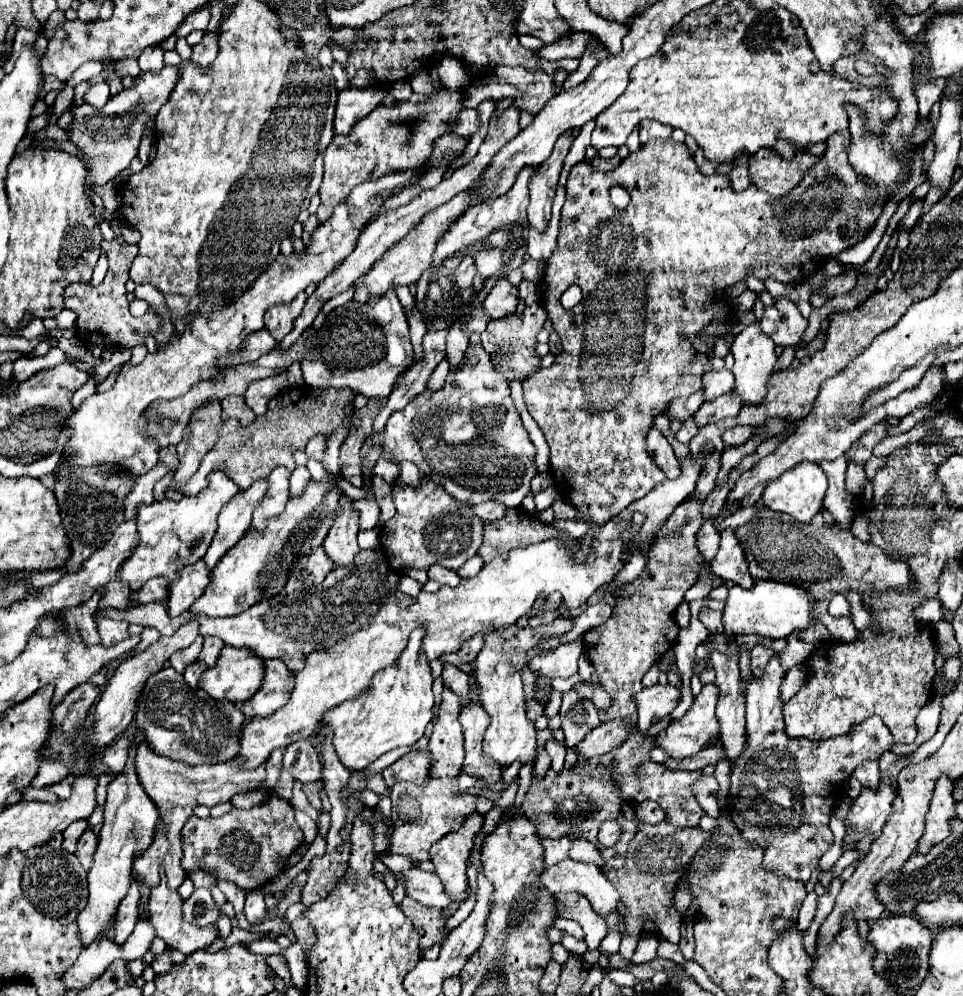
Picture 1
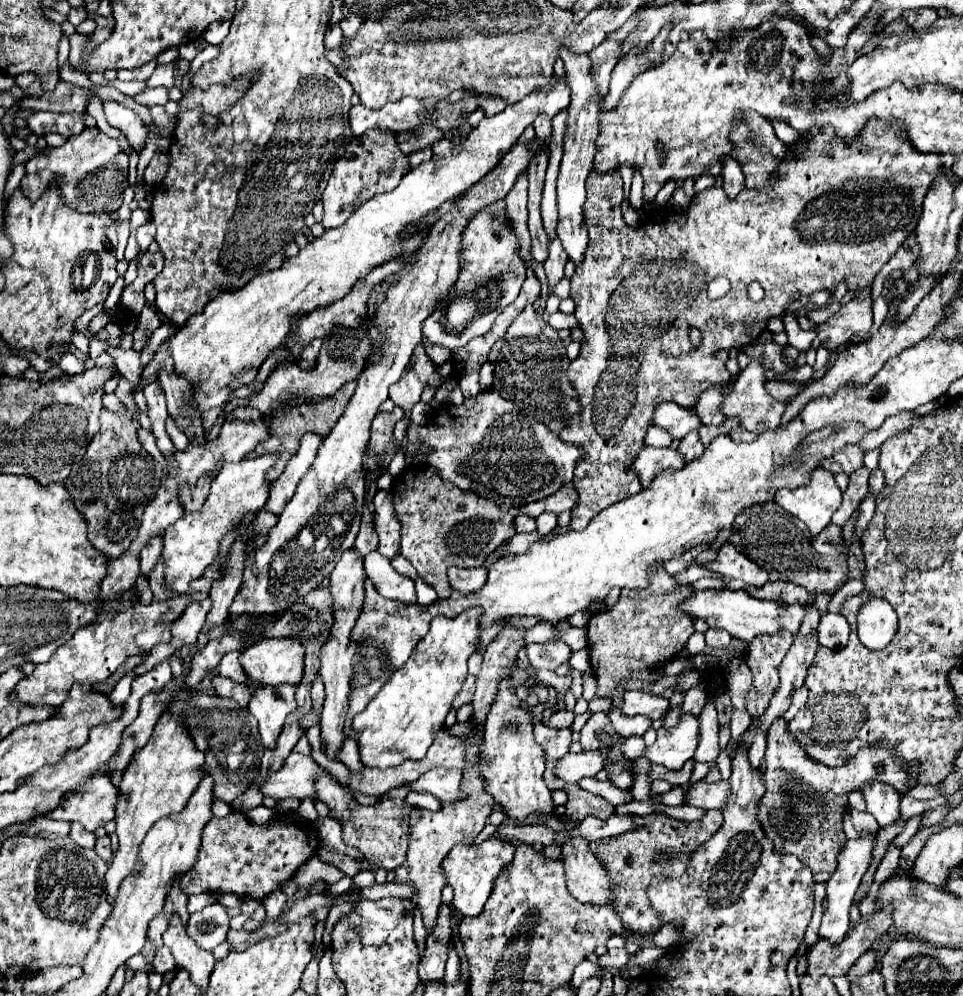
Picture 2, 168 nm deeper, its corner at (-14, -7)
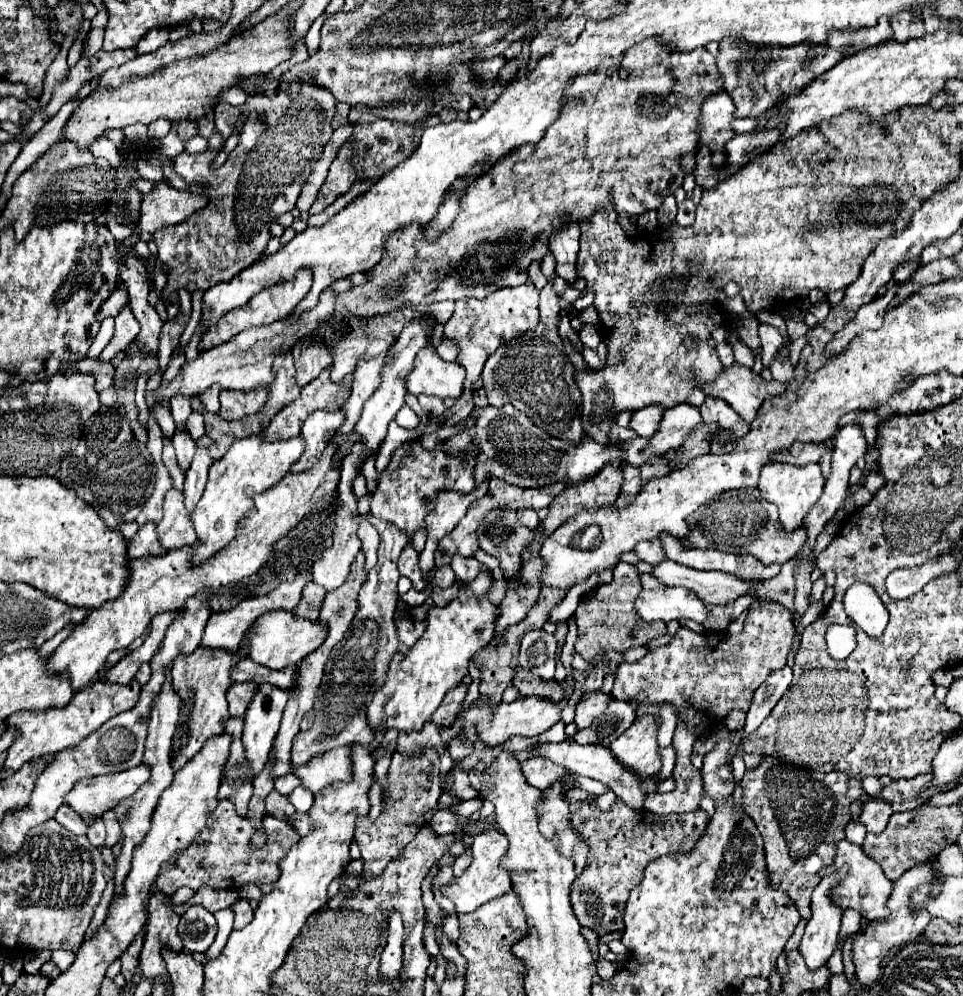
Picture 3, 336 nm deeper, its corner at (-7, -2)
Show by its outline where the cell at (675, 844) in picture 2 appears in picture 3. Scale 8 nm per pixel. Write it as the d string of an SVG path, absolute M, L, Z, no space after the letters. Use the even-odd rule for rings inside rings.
M621 800L613 804L609 812L583 802L579 810L571 814L571 824L581 832L589 844L587 866L571 886L571 904L581 926L593 928L599 936L607 932L623 932L623 908L629 898L629 890L637 886L645 866L665 854L687 852L703 834L709 822L709 814L697 808L687 814L657 816L649 810L631 810Z

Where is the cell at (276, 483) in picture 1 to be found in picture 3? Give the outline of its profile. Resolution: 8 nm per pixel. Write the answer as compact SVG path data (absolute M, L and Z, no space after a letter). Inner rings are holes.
M341 410L337 412L313 412L301 426L301 438L305 440L305 450L301 458L291 466L291 474L309 470L325 450L325 438L341 426Z

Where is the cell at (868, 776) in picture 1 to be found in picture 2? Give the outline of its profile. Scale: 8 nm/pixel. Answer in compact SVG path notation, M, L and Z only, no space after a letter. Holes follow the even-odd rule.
M872 783L862 789L866 809L872 813L880 827L892 825L900 817L900 793L886 783Z

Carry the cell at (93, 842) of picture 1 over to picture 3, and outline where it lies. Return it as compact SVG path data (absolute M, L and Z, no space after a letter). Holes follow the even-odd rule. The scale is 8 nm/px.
M95 818L95 824L89 826L87 830L87 838L95 848L101 848L105 844L105 824L101 818Z

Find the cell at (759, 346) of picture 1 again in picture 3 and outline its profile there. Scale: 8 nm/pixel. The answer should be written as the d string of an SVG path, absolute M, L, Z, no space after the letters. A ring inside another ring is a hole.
M705 400L699 406L699 410L703 416L703 422L707 422L707 424L717 422L719 428L731 430L733 434L737 432L739 424L741 424L741 416L725 400Z

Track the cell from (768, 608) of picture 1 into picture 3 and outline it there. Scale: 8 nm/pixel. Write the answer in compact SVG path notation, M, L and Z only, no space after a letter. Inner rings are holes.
M663 588L663 590L641 590L637 598L637 614L651 620L695 620L705 622L711 612L707 604L687 588Z

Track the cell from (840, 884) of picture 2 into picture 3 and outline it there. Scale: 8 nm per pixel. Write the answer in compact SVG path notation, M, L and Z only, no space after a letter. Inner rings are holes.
M847 866L825 876L819 882L819 886L813 890L813 898L811 898L813 916L811 920L807 920L807 928L799 944L799 952L803 954L811 970L827 964L839 940L839 924L841 924L843 908L831 900L831 892L845 878L845 874L847 874Z

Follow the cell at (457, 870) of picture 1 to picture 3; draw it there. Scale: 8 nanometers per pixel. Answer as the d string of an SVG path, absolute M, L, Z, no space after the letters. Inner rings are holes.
M485 830L481 834L477 834L473 838L473 844L471 844L471 854L473 854L473 862L469 864L469 868L453 878L453 882L449 886L443 886L441 888L441 894L451 898L457 912L473 912L477 910L481 904L505 894L511 890L511 880L509 880L509 872L501 868L499 860L501 856L505 854L505 846L507 846L507 838L505 834L501 834L499 830Z

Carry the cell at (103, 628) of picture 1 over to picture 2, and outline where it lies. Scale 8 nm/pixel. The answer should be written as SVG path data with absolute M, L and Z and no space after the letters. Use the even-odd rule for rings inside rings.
M162 533L162 535L154 535L154 537L144 545L144 549L140 551L140 553L142 553L140 569L142 569L142 573L146 573L146 575L148 575L148 571L152 569L152 563L156 563L156 561L160 559L160 551L162 551L162 537L164 537L164 533Z

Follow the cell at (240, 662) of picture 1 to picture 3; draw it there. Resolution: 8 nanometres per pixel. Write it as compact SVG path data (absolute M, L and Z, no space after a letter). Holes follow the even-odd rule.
M277 610L263 614L259 620L253 622L251 632L245 634L241 640L241 650L249 660L261 666L267 666L271 670L283 670L287 666L297 664L313 650L317 650L317 646L321 646L323 640L325 640L325 626L321 626L319 622L309 622L305 618L297 618L291 612Z

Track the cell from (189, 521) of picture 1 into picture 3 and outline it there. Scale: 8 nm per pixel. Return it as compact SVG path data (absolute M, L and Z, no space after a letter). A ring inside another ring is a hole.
M263 434L243 438L231 444L227 454L213 462L209 468L209 482L205 486L205 492L201 500L197 502L193 510L193 524L197 532L197 552L191 558L193 566L199 566L209 556L219 552L225 544L233 540L233 534L237 530L237 522L253 510L253 496L261 494L269 488L273 488L287 472L293 462L297 462L297 456L301 456L301 438L291 440L277 440L277 442L265 442Z

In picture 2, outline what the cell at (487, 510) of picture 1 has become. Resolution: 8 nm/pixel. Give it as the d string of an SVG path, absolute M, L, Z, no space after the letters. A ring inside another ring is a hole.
M518 515L516 517L516 531L518 533L532 533L536 529L536 519L528 515Z

